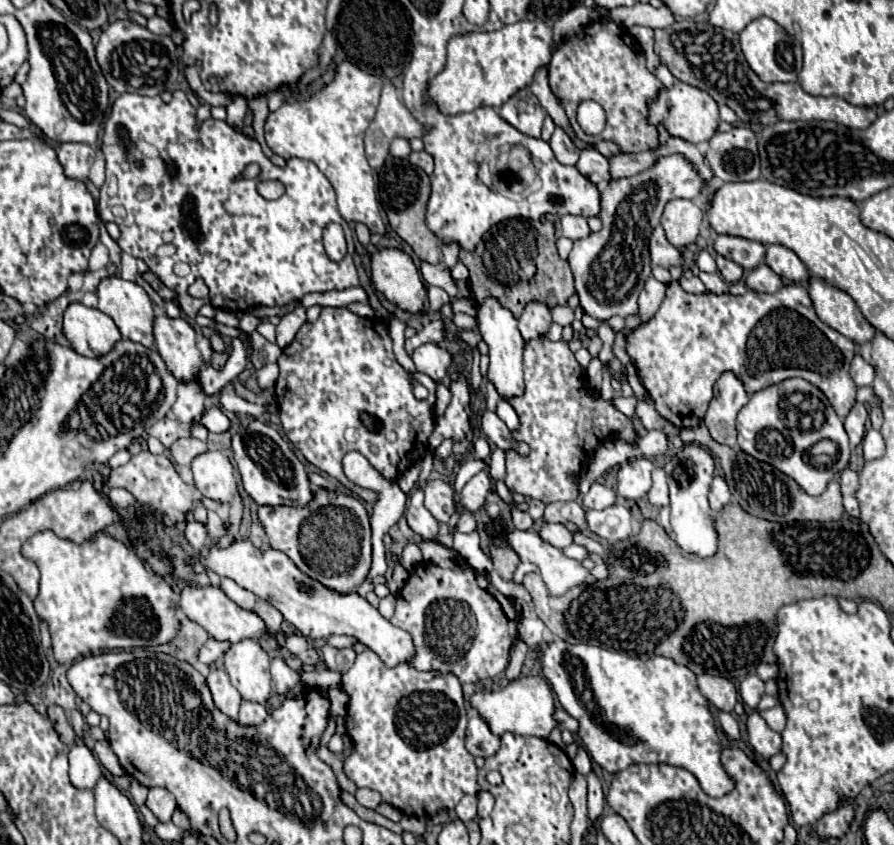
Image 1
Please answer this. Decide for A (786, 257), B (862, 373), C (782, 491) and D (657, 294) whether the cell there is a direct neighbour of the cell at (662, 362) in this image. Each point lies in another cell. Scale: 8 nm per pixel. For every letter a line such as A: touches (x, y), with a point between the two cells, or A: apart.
A: touches (795, 282)
B: touches (850, 374)
C: touches (691, 427)
D: touches (659, 306)

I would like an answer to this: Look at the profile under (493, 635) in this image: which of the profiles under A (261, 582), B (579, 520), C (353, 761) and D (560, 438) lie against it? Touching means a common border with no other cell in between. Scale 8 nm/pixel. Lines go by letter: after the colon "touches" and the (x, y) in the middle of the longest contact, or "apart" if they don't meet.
A: touches (410, 637)
B: apart
C: touches (437, 670)
D: apart

